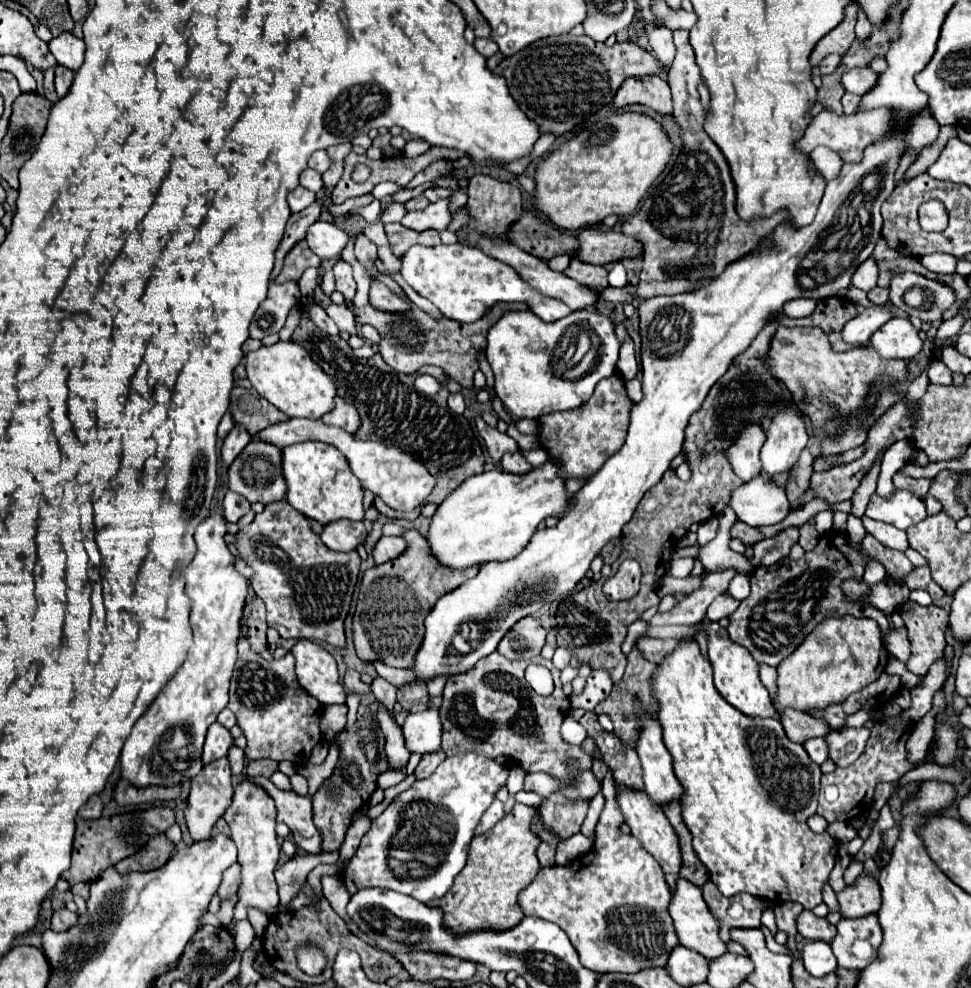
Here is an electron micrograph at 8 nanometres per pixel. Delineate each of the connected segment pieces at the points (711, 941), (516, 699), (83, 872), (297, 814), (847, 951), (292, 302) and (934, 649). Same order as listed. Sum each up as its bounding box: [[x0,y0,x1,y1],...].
[[669,879,727,959],[439,651,591,779],[63,807,175,885],[251,777,323,855],[831,915,883,971],[249,283,299,339],[899,601,949,675]]

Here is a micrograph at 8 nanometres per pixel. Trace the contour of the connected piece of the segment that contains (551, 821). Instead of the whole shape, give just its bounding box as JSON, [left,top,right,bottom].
[539,793,587,839]

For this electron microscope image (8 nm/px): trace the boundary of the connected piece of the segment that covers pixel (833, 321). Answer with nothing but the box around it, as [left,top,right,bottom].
[781,297,857,351]

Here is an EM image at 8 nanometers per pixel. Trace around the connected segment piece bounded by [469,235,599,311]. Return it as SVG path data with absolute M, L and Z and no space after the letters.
M471 235L471 237L469 237L469 245L479 247L479 249L485 251L487 255L491 255L491 257L495 257L495 259L507 263L507 265L511 265L511 267L523 277L523 281L527 281L531 287L535 287L535 289L541 291L543 295L549 295L549 297L555 297L555 299L563 301L565 305L569 305L571 311L581 311L581 309L587 309L587 307L595 307L597 301L599 301L599 295L597 295L593 289L589 289L589 287L583 285L583 283L577 283L577 281L569 279L569 277L563 275L563 273L551 271L545 261L541 261L541 259L537 259L537 257L533 257L533 255L521 251L521 249L515 247L513 243L501 243L499 239L485 239L485 237L479 237L479 235Z

